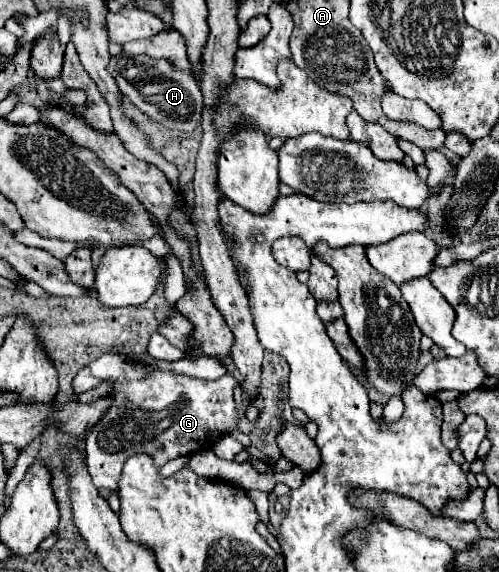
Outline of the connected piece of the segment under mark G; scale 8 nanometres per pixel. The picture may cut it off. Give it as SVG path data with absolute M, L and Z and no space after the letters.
M107 352L99 356L97 360L93 360L87 368L83 368L75 376L73 388L77 394L81 394L85 390L97 388L103 382L111 382L111 390L109 390L111 406L101 416L101 420L89 430L85 438L85 460L87 460L87 470L91 474L95 488L107 488L111 492L117 492L121 470L129 456L147 454L153 458L153 464L163 466L177 456L211 448L215 440L219 440L231 428L237 426L237 408L233 402L233 390L239 380L233 374L225 374L219 380L201 380L201 378L193 378L185 374L175 374L169 370L159 370L149 364L139 364L137 360L131 360L125 354Z

